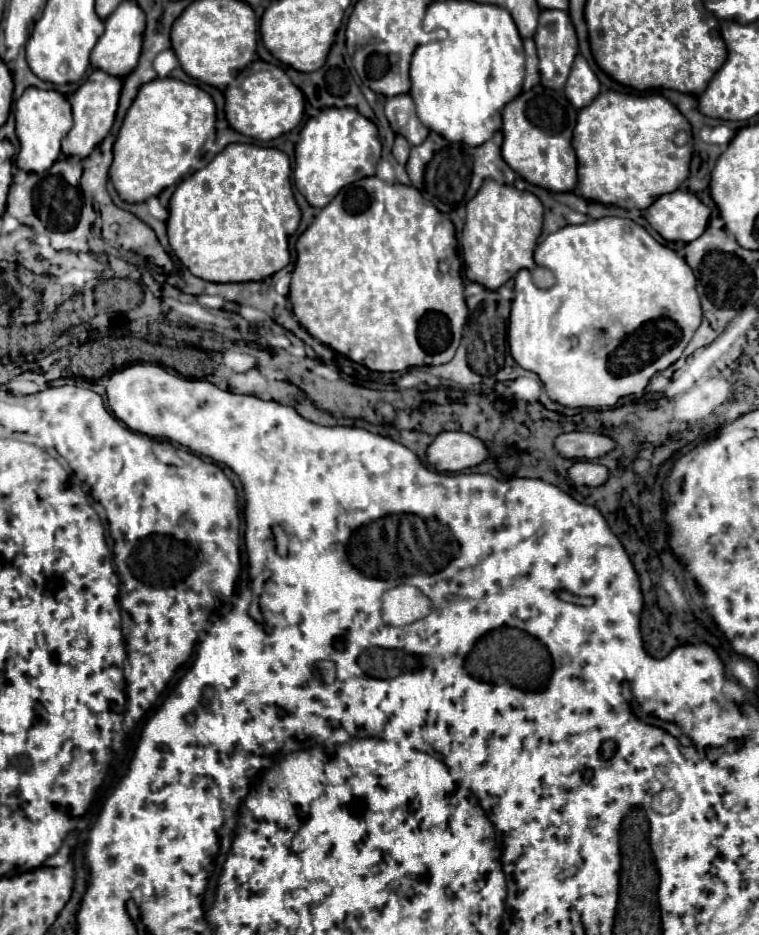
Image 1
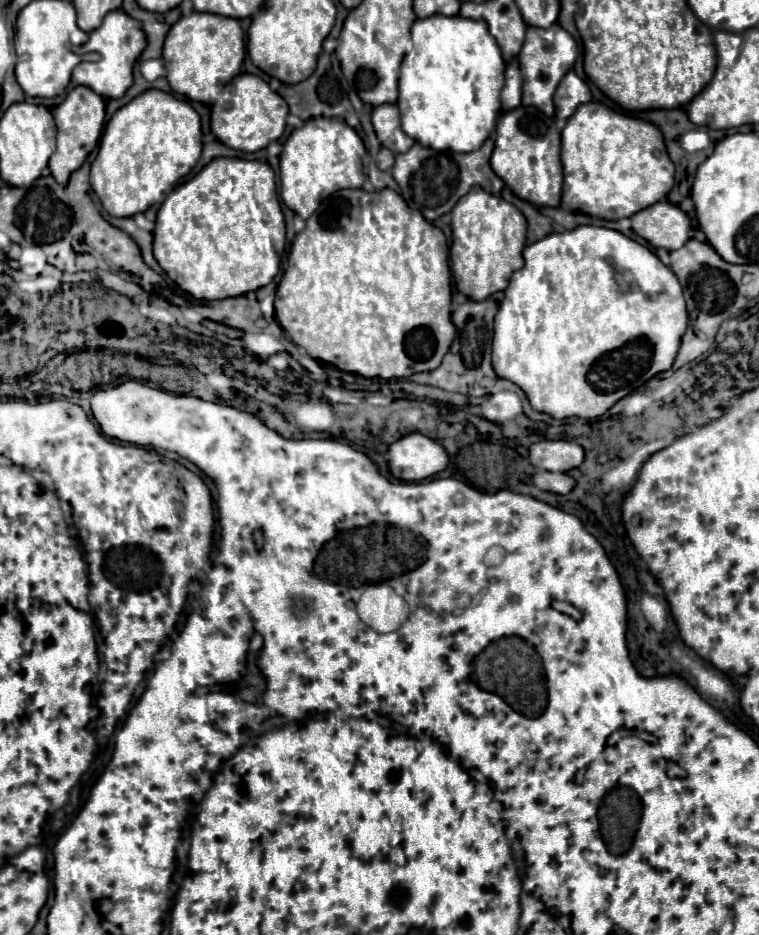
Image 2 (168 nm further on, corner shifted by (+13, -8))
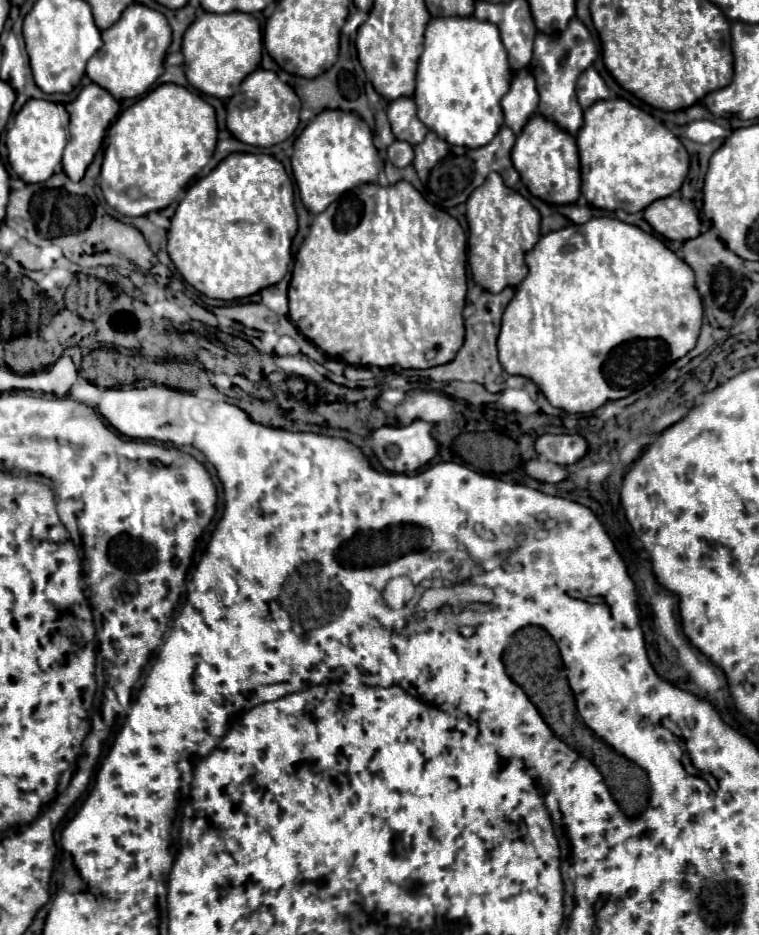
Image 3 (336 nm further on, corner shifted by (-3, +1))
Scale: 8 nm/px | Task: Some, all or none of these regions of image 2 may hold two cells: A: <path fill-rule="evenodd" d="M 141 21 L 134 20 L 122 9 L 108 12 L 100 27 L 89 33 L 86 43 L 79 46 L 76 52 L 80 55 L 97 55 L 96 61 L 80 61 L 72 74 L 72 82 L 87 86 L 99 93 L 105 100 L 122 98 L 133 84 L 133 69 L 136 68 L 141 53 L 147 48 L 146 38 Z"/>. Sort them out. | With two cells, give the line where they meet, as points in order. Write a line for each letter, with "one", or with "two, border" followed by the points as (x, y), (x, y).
A: one

